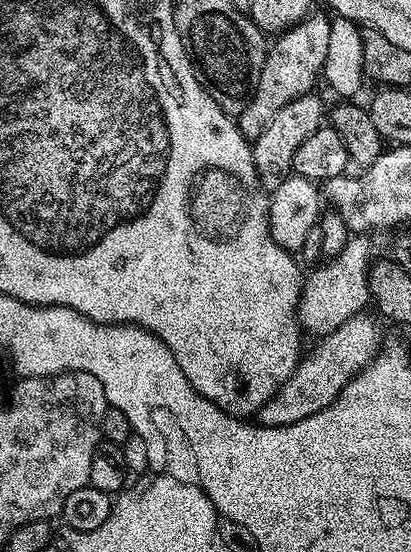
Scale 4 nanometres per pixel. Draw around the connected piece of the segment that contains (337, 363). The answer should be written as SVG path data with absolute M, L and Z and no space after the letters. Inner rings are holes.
M370 313L358 314L350 318L325 338L314 343L311 351L300 357L299 365L285 380L285 384L258 412L257 422L260 426L288 426L297 424L297 420L305 420L333 404L339 393L347 387L376 356L384 345L383 334L379 326L370 318Z

